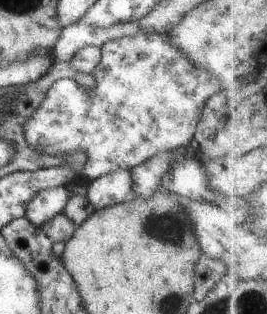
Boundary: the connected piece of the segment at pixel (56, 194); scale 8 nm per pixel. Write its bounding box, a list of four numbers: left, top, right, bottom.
[25,186,70,226]

